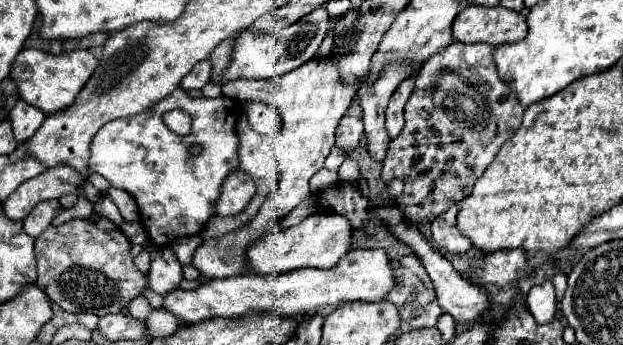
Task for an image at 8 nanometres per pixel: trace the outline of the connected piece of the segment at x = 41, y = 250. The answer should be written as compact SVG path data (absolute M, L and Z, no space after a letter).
M96 213L88 219L74 219L60 227L50 225L36 239L36 283L44 289L48 299L58 303L64 311L86 311L96 313L98 317L120 313L146 287L146 275L132 263L130 247L126 235L112 221Z

